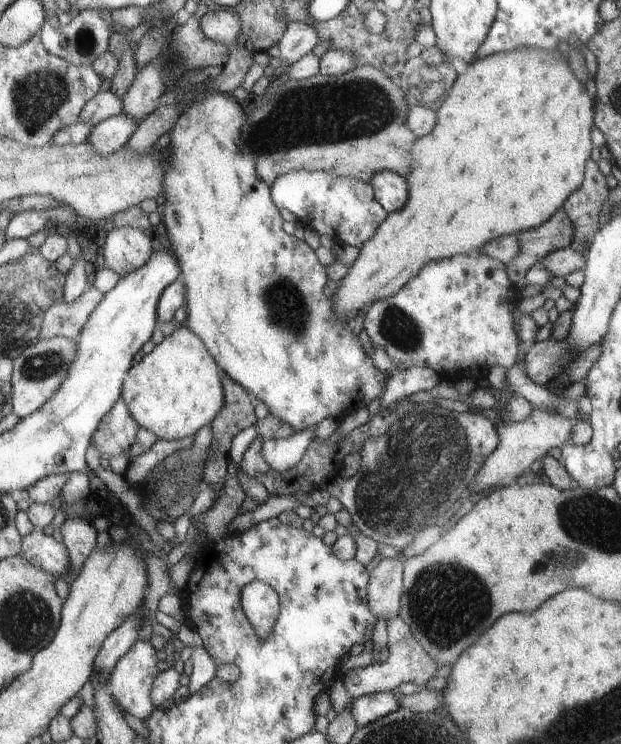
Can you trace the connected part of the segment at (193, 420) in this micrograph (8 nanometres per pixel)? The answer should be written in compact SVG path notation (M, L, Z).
M185 324L177 325L173 334L164 338L150 354L146 354L136 366L128 370L124 378L123 396L139 427L151 430L159 439L167 441L195 435L204 426L211 424L226 401L222 368L215 362L203 340Z

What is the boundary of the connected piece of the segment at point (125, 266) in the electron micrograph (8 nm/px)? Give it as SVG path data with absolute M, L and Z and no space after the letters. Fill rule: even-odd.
M130 226L116 228L108 234L104 242L105 267L119 276L140 269L152 257L152 242L148 232Z

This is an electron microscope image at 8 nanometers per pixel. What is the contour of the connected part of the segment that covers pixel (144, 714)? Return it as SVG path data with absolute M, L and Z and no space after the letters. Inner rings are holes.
M138 639L132 649L127 654L124 654L124 657L120 658L119 662L116 662L116 666L110 672L111 694L114 696L116 703L124 711L142 721L152 714L151 694L154 689L152 682L155 682L154 676L158 672L156 664L158 664L156 648L150 644L150 641L144 642L144 640Z

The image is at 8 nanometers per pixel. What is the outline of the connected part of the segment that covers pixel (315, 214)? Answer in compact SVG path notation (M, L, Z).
M288 172L272 184L272 199L276 206L294 214L299 222L319 235L328 235L340 246L358 249L364 246L386 219L387 213L374 196L370 183L356 178L334 178L326 172Z

